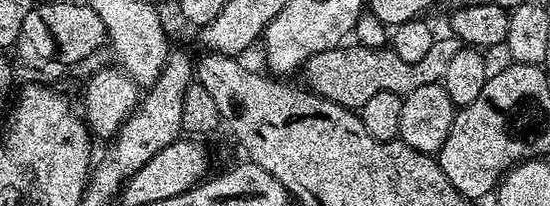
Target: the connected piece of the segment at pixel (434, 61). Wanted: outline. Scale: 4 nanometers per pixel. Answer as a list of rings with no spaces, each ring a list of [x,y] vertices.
[[[450,34],[440,35],[433,42],[429,54],[417,62],[404,62],[397,58],[390,47],[366,48],[354,42],[344,43],[338,48],[321,50],[321,54],[313,54],[305,61],[301,69],[301,76],[307,79],[306,87],[317,96],[339,104],[342,108],[358,110],[373,98],[373,94],[388,92],[398,96],[407,96],[420,86],[429,86],[442,81],[449,62],[461,47],[460,40]]]

